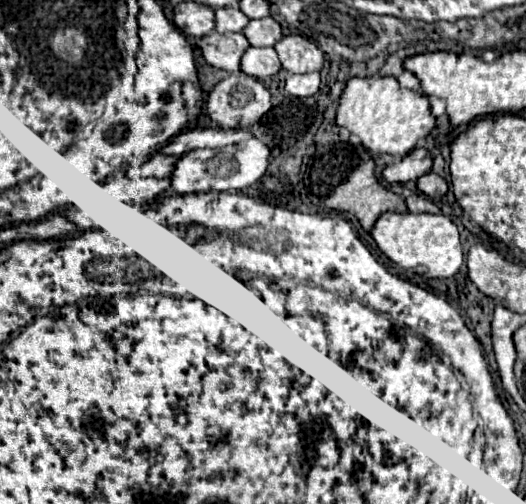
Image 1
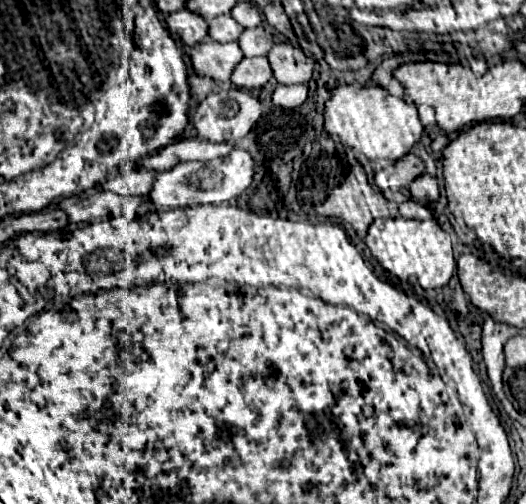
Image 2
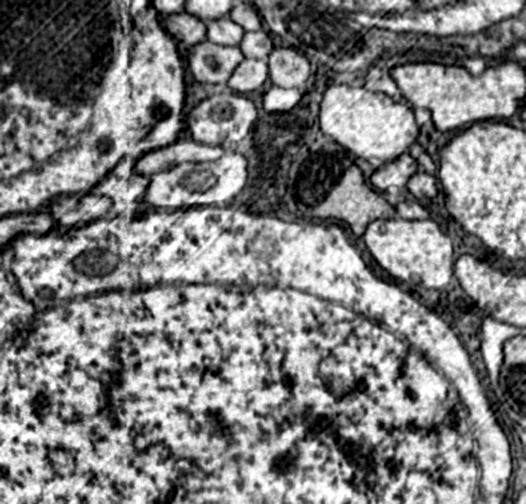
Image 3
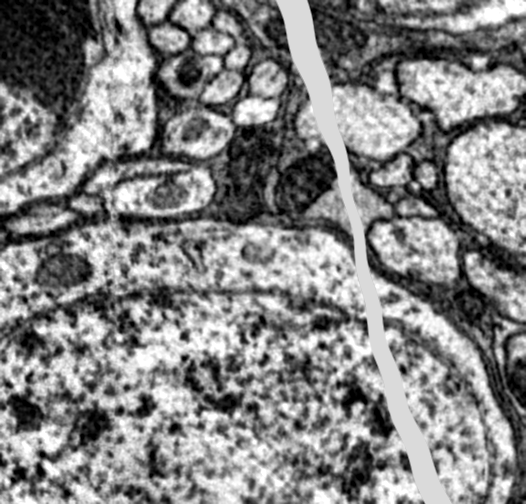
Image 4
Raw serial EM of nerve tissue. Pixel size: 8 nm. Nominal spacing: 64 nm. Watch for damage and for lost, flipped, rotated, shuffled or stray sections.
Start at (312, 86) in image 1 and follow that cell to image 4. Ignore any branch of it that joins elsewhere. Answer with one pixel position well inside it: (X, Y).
(251, 111)

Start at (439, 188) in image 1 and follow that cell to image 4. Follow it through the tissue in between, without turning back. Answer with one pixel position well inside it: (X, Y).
(425, 172)

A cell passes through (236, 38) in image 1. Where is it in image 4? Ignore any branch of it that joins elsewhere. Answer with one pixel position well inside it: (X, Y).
(184, 76)

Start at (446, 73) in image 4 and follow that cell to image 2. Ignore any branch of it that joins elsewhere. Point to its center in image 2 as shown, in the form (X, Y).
(459, 97)

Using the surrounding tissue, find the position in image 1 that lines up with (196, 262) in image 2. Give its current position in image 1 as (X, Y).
(207, 249)

